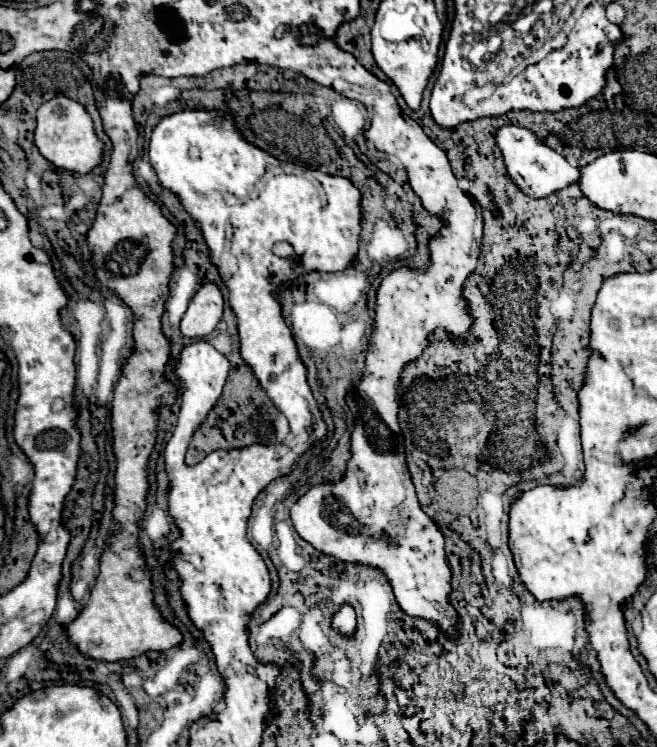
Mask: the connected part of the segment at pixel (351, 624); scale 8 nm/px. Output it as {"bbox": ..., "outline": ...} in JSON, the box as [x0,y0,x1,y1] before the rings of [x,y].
{"bbox":[332,605,356,635],"outline":[[[342,605],[340,611],[334,615],[332,627],[338,629],[340,633],[344,633],[344,635],[352,635],[354,629],[356,629],[356,613],[354,613],[354,609],[350,605]]]}

